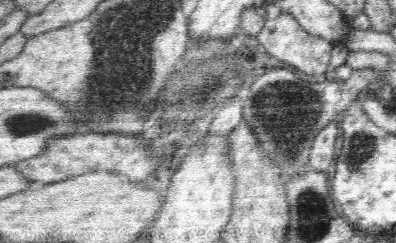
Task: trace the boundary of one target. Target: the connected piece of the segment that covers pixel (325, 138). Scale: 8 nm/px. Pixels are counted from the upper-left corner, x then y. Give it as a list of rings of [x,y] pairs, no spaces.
[[[339,119],[333,120],[315,136],[309,161],[310,167],[315,171],[326,172],[331,167],[331,163],[334,163],[335,141],[339,127]]]

